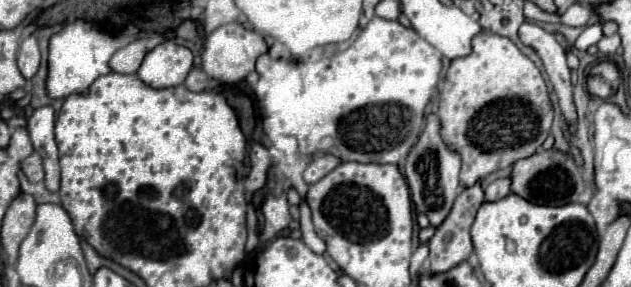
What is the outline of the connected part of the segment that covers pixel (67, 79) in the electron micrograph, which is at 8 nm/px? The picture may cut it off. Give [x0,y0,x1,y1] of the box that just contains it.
[47,20,139,98]

